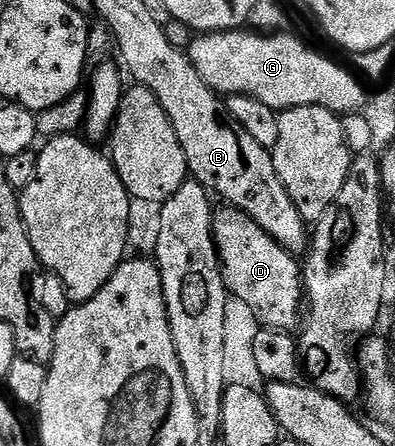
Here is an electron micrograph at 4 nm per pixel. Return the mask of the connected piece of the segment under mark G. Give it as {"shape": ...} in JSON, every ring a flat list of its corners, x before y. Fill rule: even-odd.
{"shape":[[253,29,202,33,190,40,188,54,196,73,200,73,202,80,213,91,217,91,219,96,247,95,256,101,264,101,264,105,279,113,297,107,323,107,339,117,361,112,366,103,366,95,358,84,359,76,353,70,345,71,328,56,313,51,296,36,286,34,259,33]]}

